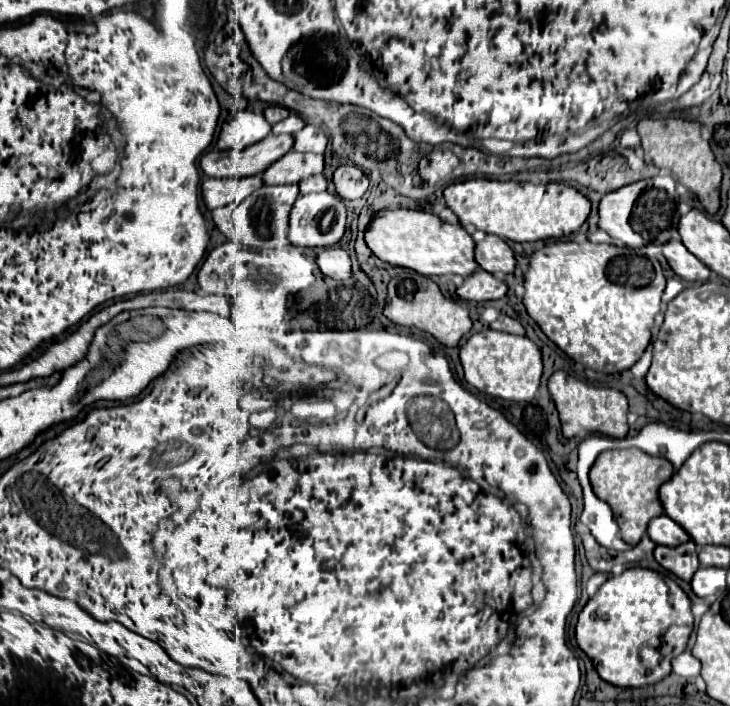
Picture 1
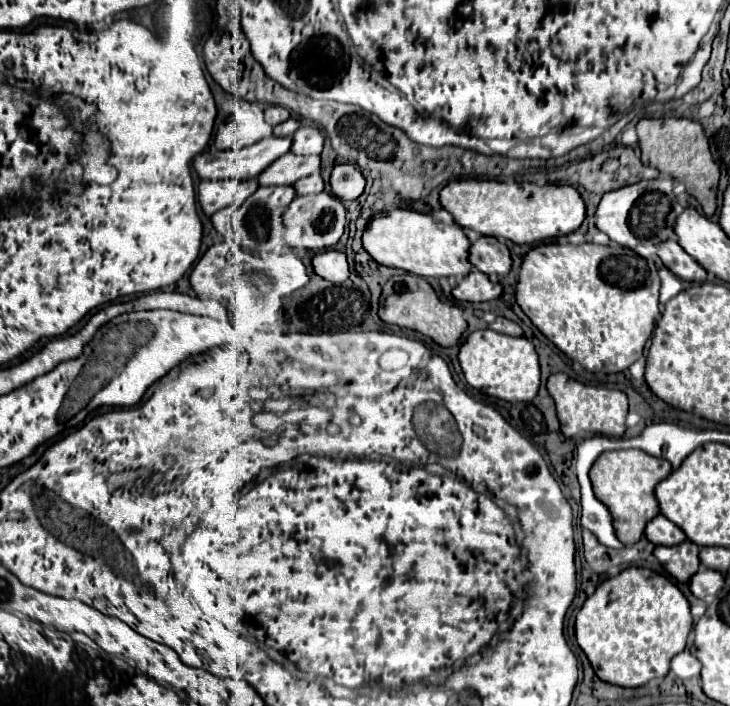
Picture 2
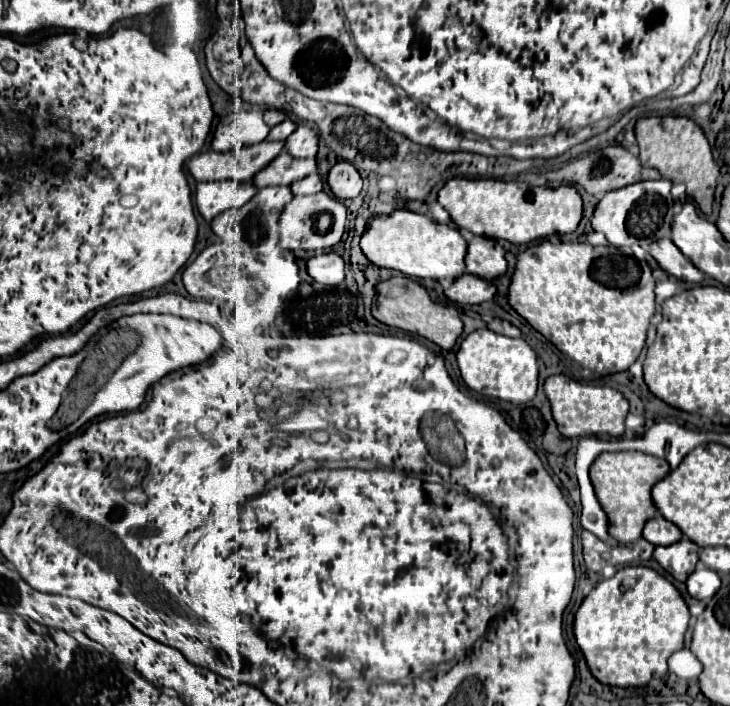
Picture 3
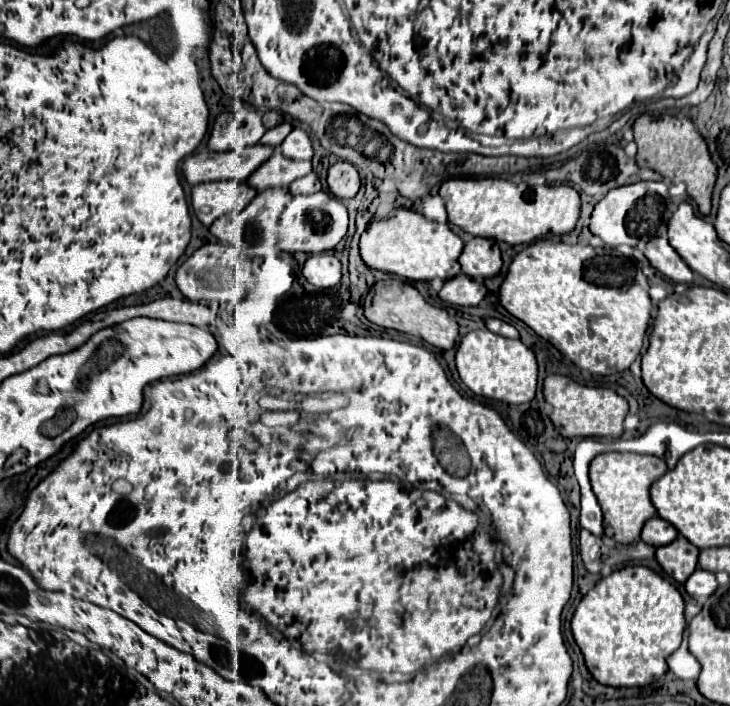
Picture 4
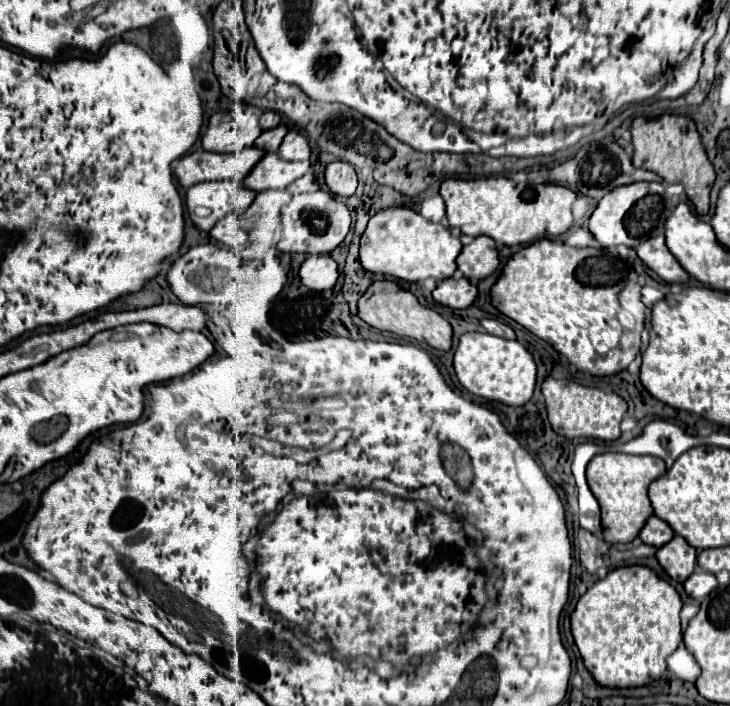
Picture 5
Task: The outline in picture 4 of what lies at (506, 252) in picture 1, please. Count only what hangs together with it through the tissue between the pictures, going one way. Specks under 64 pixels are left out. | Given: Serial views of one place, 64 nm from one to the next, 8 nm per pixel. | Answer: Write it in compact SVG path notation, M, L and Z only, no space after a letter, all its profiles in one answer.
M472 238L460 256L462 272L474 280L486 280L496 276L502 270L502 252L496 240L490 238Z

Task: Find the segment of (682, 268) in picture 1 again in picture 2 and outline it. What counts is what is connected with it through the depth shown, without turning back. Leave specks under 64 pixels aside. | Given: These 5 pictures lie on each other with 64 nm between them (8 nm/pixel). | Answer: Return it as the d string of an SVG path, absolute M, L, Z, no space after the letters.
M676 240L662 242L658 248L658 256L662 258L664 266L678 278L686 282L706 282L704 268L700 268L700 264L696 264L692 256L688 256L688 252L684 252L684 248L680 248Z

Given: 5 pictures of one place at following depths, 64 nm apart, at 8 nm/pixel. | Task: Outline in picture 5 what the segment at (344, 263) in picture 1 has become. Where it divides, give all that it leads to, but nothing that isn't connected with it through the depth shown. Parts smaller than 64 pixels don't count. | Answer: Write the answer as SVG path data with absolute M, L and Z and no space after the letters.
M324 254L324 256L308 256L304 260L304 264L300 266L298 274L300 274L300 280L308 288L312 288L316 292L332 288L336 284L338 276L340 276L338 274L338 264L328 254Z

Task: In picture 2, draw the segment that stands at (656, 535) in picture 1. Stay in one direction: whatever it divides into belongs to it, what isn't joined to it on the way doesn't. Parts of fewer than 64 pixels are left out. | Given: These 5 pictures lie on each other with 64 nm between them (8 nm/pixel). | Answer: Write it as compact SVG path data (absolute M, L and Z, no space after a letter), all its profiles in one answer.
M658 514L656 518L652 518L646 524L646 538L656 546L672 546L672 544L684 542L686 534L674 522L670 522L666 516Z

